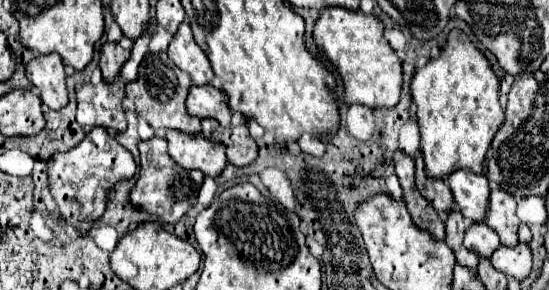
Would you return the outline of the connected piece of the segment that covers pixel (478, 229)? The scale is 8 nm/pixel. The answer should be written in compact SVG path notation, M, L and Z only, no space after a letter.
M472 223L466 229L466 237L464 237L464 245L472 251L476 251L480 257L490 257L494 253L494 249L500 245L500 237L496 237L494 229L488 229L488 225L480 223Z

